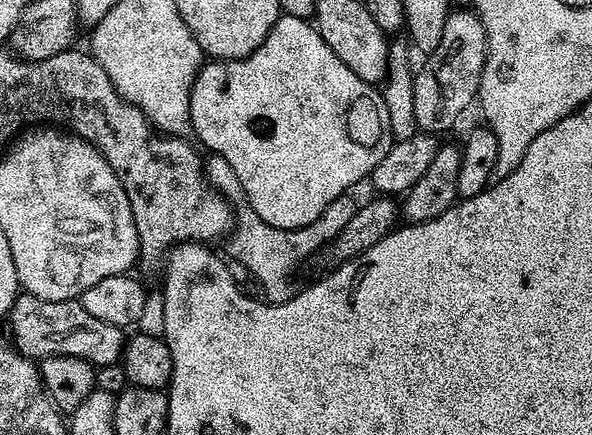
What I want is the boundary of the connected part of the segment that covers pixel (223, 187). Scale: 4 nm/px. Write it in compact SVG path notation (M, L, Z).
M215 155L209 156L206 161L206 172L209 185L224 196L234 210L234 228L226 241L229 253L227 256L233 262L236 260L246 272L256 276L257 283L264 288L263 296L272 303L287 301L292 296L294 292L292 276L295 275L296 268L311 253L318 252L323 245L331 246L342 231L342 227L346 227L346 223L354 219L358 208L357 202L352 202L351 196L345 195L334 199L334 203L330 203L330 207L326 207L326 211L322 211L322 215L318 215L318 219L314 219L314 223L306 227L301 229L270 227L270 223L262 220L248 205L242 187L238 183L238 175L234 175L234 167L230 167L226 159Z

